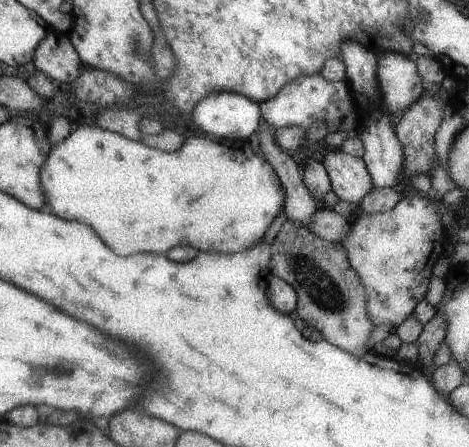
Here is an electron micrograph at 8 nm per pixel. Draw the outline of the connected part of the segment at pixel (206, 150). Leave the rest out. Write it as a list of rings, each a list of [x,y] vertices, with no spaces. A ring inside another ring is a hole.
[[[96,126],[76,127],[74,131],[52,145],[49,152],[44,158],[43,165],[39,171],[39,184],[44,196],[44,207],[50,207],[50,213],[62,219],[72,219],[78,223],[84,223],[88,227],[92,227],[96,231],[96,235],[102,239],[102,243],[106,243],[106,247],[110,247],[110,251],[114,251],[116,255],[130,255],[130,253],[164,253],[166,249],[174,247],[174,245],[190,245],[196,251],[220,251],[220,253],[234,253],[244,251],[258,240],[262,240],[264,232],[270,225],[272,219],[276,216],[280,207],[283,208],[283,189],[279,183],[279,179],[273,170],[273,167],[264,161],[261,157],[256,157],[252,147],[248,144],[248,139],[208,139],[208,137],[200,137],[194,135],[186,138],[184,143],[178,148],[176,153],[162,153],[162,151],[152,149],[144,145],[140,140],[129,140],[123,135],[103,130]]]

